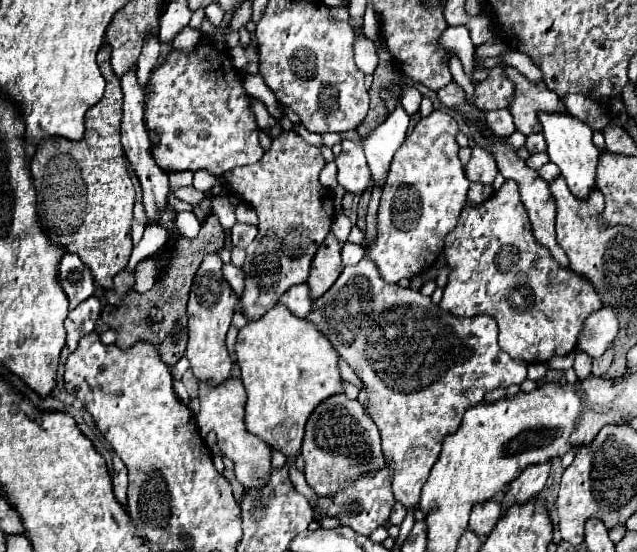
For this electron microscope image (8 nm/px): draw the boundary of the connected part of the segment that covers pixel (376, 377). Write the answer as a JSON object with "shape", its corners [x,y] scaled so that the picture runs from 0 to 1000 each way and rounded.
{"shape":[[[578,466],[559,480],[540,484],[527,513],[496,542],[496,556],[484,574],[518,614],[524,632],[578,705],[578,745],[597,777],[600,817],[615,850],[615,893],[637,922],[659,918],[659,886],[691,828],[694,795],[719,781],[732,741],[757,730],[763,708],[804,694],[816,697],[829,679],[826,654],[804,650],[794,636],[785,636],[779,618],[782,585],[776,574],[716,574],[681,553],[678,542],[659,527],[606,513]]]}

